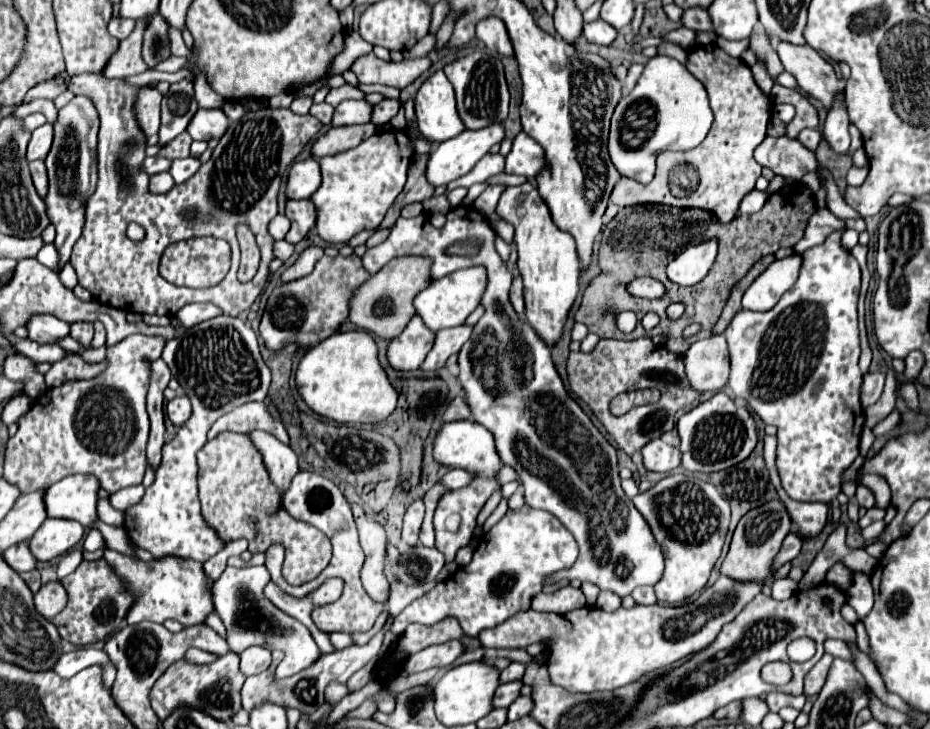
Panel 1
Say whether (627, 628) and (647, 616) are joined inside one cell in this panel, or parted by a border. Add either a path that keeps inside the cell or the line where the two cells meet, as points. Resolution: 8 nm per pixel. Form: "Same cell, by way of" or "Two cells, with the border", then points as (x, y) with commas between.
Same cell, by way of (640, 630)

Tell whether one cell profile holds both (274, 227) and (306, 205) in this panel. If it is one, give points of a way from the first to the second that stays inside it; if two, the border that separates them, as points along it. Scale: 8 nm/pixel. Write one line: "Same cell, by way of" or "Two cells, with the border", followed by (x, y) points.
Two cells, with the border (285, 216), (291, 221), (291, 227), (289, 232), (287, 232), (285, 239)

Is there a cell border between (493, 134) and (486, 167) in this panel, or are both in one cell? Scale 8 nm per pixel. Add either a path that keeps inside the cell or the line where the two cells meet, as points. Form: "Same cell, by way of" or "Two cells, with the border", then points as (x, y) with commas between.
Two cells, with the border (446, 187), (449, 182), (468, 174), (477, 165), (477, 162), (490, 151)

